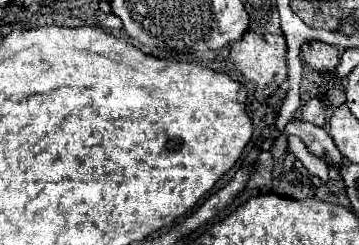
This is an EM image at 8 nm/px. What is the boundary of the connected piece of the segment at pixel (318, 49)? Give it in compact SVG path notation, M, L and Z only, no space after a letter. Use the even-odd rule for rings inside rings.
M306 41L302 43L300 49L302 49L304 61L320 73L334 71L336 65L340 63L340 51L334 45L328 45L322 41Z

